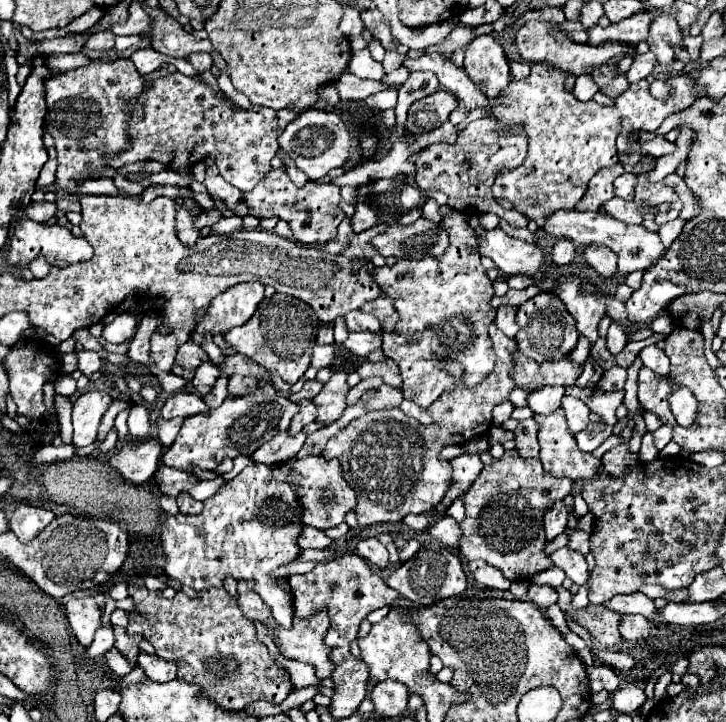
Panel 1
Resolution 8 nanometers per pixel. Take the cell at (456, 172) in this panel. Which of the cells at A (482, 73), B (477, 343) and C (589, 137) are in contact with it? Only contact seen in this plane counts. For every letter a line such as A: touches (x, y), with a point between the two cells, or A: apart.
A: apart
B: touches (462, 212)
C: touches (516, 167)

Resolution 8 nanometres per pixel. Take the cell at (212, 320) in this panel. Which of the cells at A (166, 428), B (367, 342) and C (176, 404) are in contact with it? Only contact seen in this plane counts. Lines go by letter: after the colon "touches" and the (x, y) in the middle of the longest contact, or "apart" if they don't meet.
A: apart
B: apart
C: apart

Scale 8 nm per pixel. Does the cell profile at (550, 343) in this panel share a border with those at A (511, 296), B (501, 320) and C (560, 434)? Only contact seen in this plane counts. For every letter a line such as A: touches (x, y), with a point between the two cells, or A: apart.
A: touches (528, 299)
B: touches (517, 323)
C: apart

